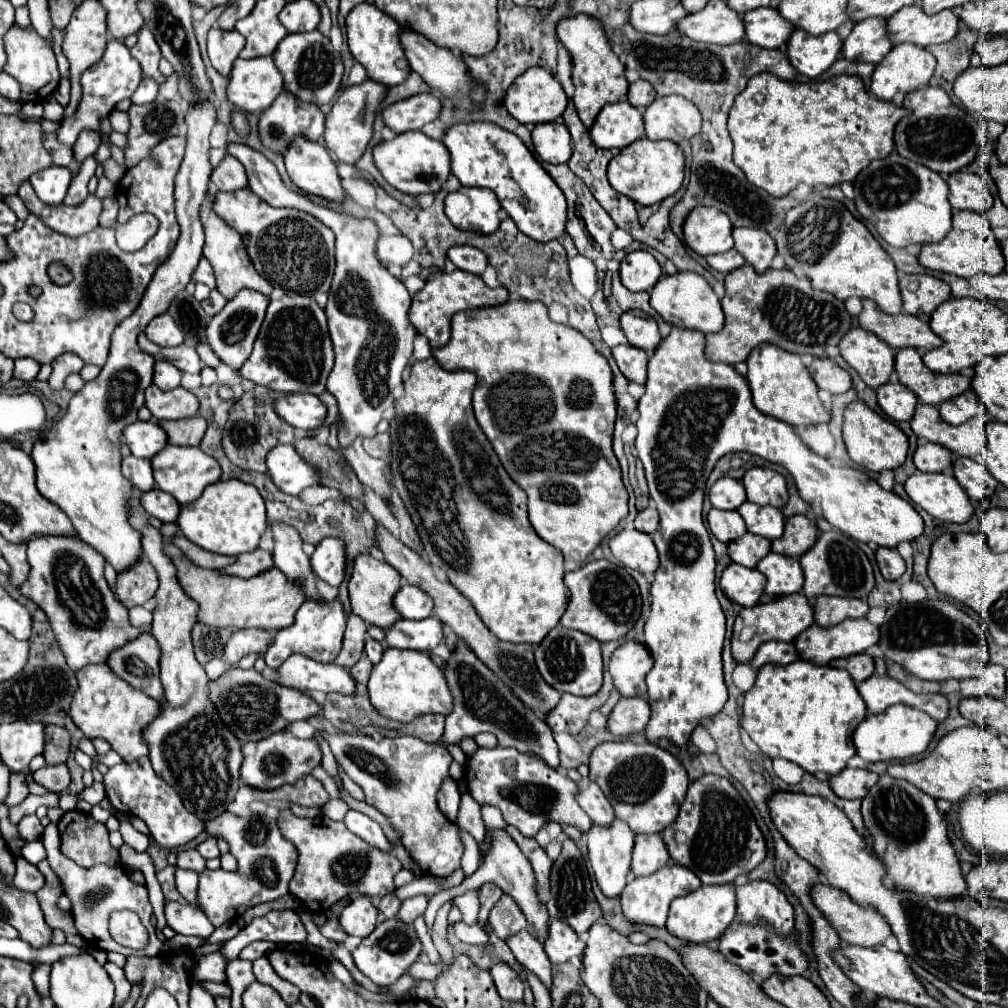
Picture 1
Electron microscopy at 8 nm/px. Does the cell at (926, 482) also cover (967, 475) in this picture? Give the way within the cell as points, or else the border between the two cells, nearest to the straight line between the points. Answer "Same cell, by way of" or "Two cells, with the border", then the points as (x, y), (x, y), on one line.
Two cells, with the border (952, 471), (958, 483), (965, 489), (965, 492), (968, 492), (971, 500), (975, 503)

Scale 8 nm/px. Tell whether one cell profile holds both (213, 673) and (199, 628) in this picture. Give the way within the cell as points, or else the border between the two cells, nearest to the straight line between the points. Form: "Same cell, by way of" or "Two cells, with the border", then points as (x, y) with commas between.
Two cells, with the border (204, 666), (206, 663), (208, 663), (208, 661), (211, 661), (212, 659), (222, 658)

